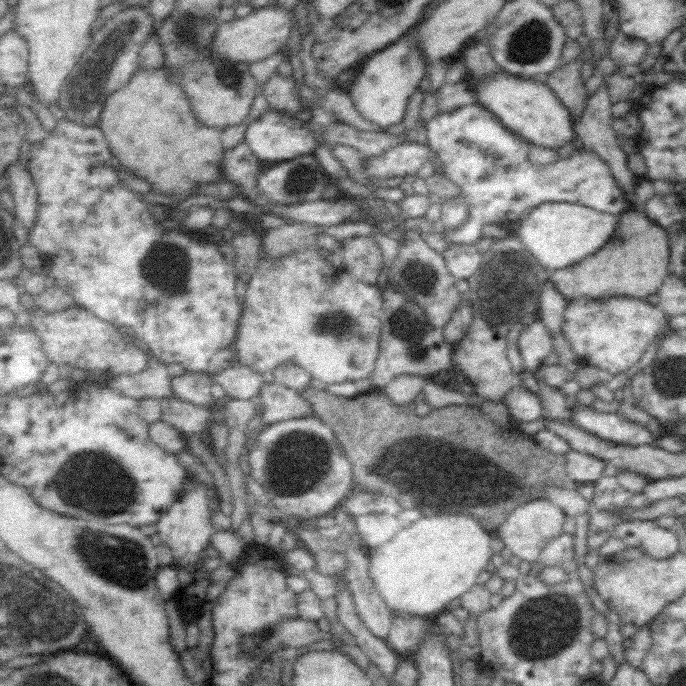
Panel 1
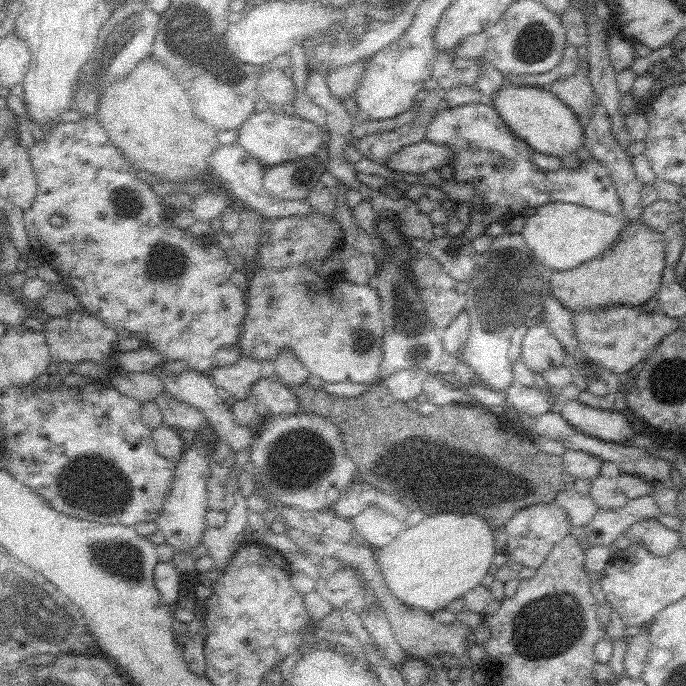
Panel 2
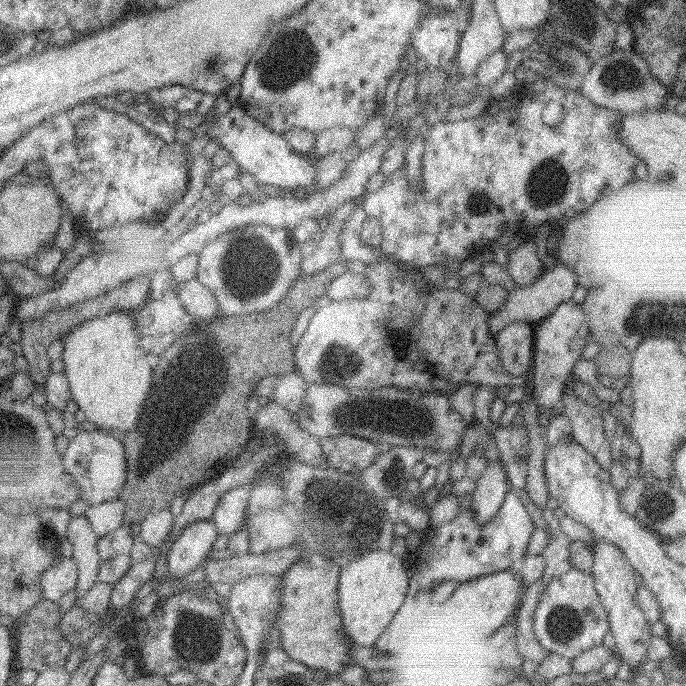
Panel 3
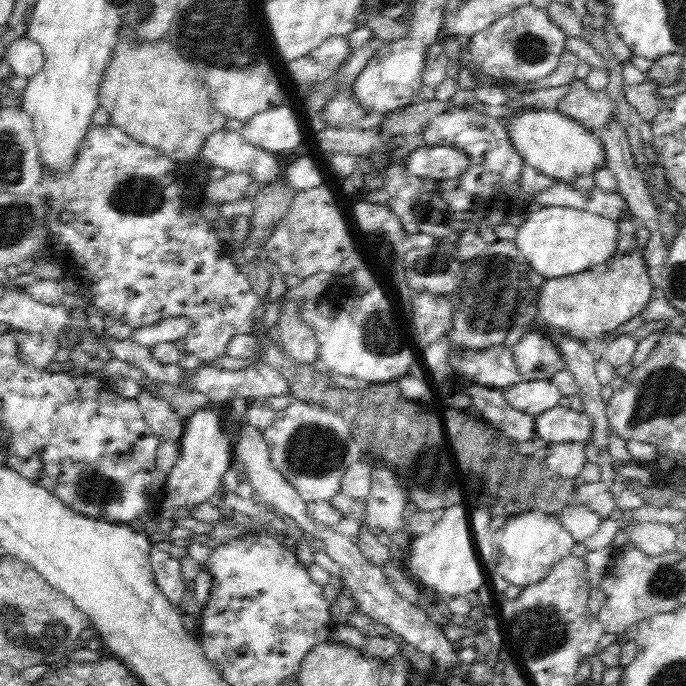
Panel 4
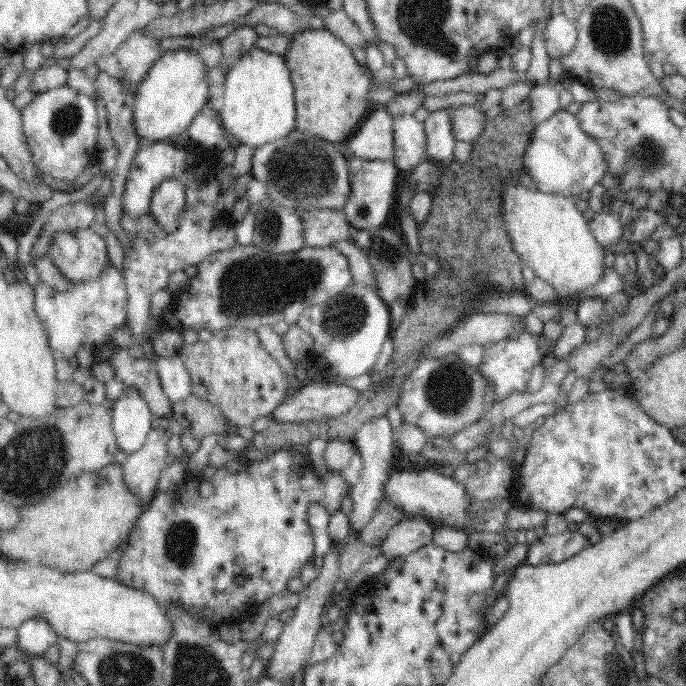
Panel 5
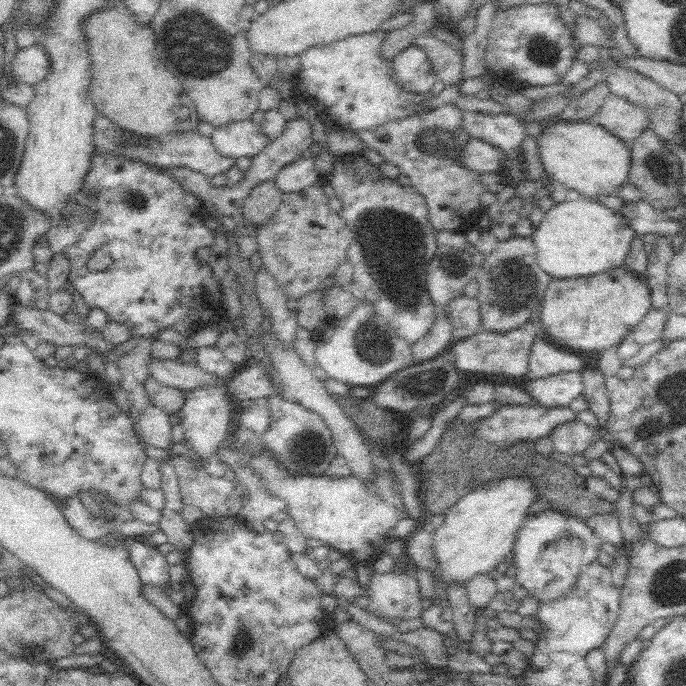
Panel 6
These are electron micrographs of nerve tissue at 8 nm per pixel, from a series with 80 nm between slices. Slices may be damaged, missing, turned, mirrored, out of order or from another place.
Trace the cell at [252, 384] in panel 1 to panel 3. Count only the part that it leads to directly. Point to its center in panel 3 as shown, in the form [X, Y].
[351, 249]

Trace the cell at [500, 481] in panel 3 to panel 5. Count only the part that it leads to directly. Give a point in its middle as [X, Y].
[168, 200]

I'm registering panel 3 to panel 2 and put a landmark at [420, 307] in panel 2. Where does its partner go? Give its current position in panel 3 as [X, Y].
[352, 428]

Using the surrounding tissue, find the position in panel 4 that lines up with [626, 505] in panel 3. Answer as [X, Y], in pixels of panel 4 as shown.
[393, 28]

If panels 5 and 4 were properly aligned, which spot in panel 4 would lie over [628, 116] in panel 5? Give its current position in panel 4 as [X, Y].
[580, 613]

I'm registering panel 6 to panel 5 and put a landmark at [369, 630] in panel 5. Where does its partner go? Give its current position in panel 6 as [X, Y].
[59, 394]

